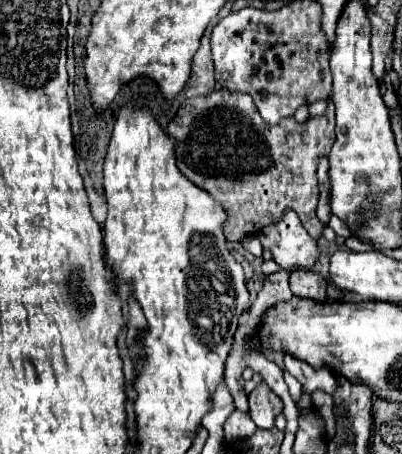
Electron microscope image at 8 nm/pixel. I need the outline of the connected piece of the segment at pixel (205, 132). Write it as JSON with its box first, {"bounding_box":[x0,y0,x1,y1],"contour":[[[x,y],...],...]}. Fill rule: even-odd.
{"bounding_box":[165,88,335,242],"contour":[[[225,88],[215,90],[207,96],[187,98],[181,106],[177,116],[165,128],[171,138],[175,138],[175,154],[177,166],[181,174],[209,192],[217,202],[221,202],[227,222],[223,226],[225,238],[229,242],[239,242],[245,236],[259,234],[263,226],[269,226],[285,214],[285,210],[295,210],[301,218],[305,230],[317,240],[323,232],[323,224],[315,216],[315,208],[319,202],[319,186],[317,186],[317,162],[321,156],[327,156],[333,142],[335,142],[335,108],[329,102],[323,116],[309,118],[305,124],[299,124],[295,118],[283,118],[279,124],[269,126],[257,112],[249,94],[243,92],[229,92]],[[253,132],[261,142],[253,142]]]}

